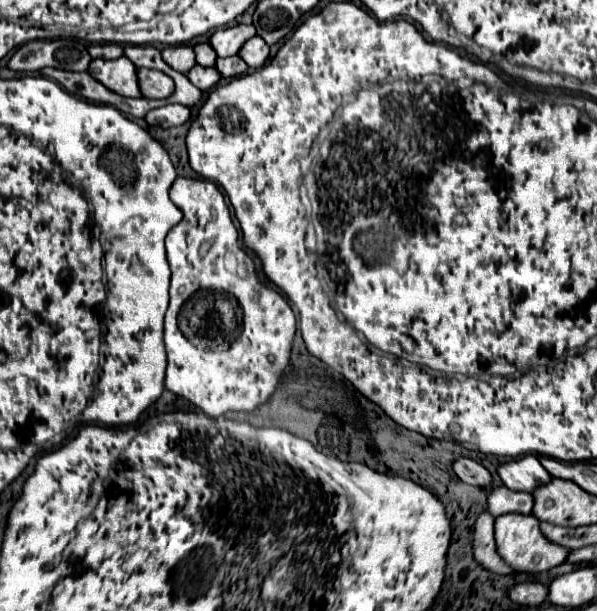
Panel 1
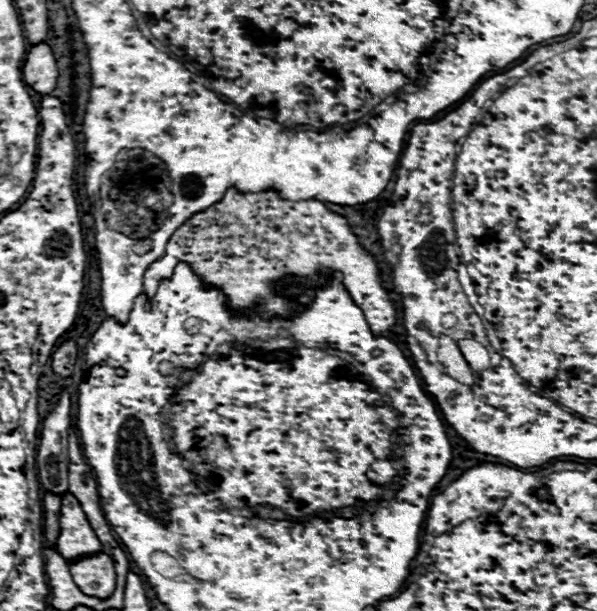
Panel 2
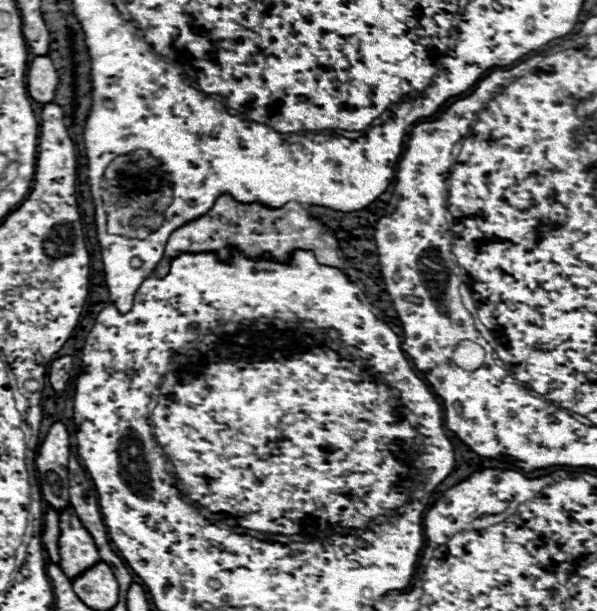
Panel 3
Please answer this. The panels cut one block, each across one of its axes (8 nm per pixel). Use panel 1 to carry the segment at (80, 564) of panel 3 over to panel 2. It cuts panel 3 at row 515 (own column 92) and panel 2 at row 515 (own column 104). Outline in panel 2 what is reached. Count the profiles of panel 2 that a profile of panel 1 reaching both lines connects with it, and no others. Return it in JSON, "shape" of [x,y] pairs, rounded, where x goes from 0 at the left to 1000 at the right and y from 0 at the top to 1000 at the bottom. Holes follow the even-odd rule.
{"shape":[[[117,805],[104,812],[101,874],[94,894],[111,917],[124,917],[141,907],[161,907],[171,900],[171,890],[157,874],[134,822]]]}

